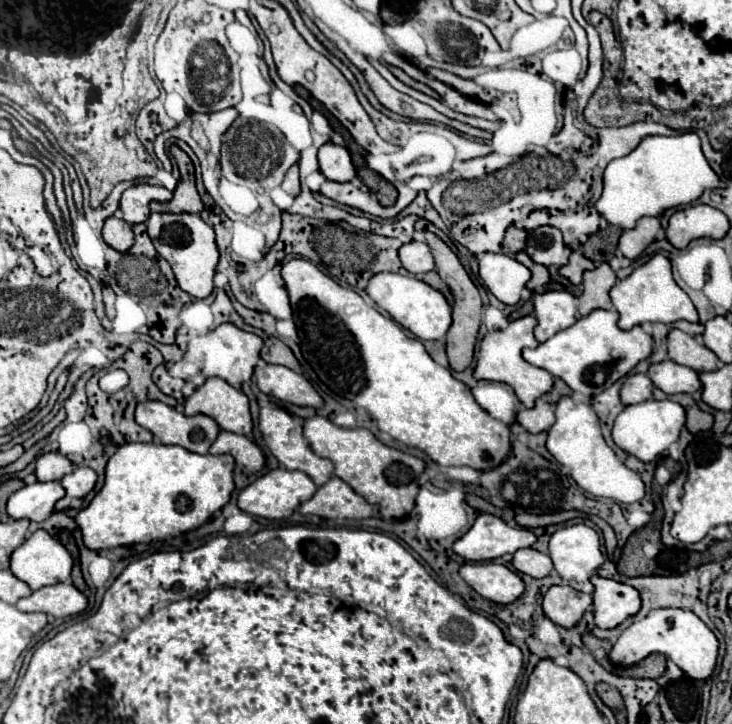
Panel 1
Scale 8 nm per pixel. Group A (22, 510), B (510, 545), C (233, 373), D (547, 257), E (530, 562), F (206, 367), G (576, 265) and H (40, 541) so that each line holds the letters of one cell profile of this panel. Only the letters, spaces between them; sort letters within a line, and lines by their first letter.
A
B
C F
D
E
G
H

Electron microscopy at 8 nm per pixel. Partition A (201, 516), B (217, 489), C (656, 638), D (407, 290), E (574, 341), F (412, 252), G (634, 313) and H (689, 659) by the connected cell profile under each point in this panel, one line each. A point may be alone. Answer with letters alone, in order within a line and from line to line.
A B
C H
D
E
F
G

